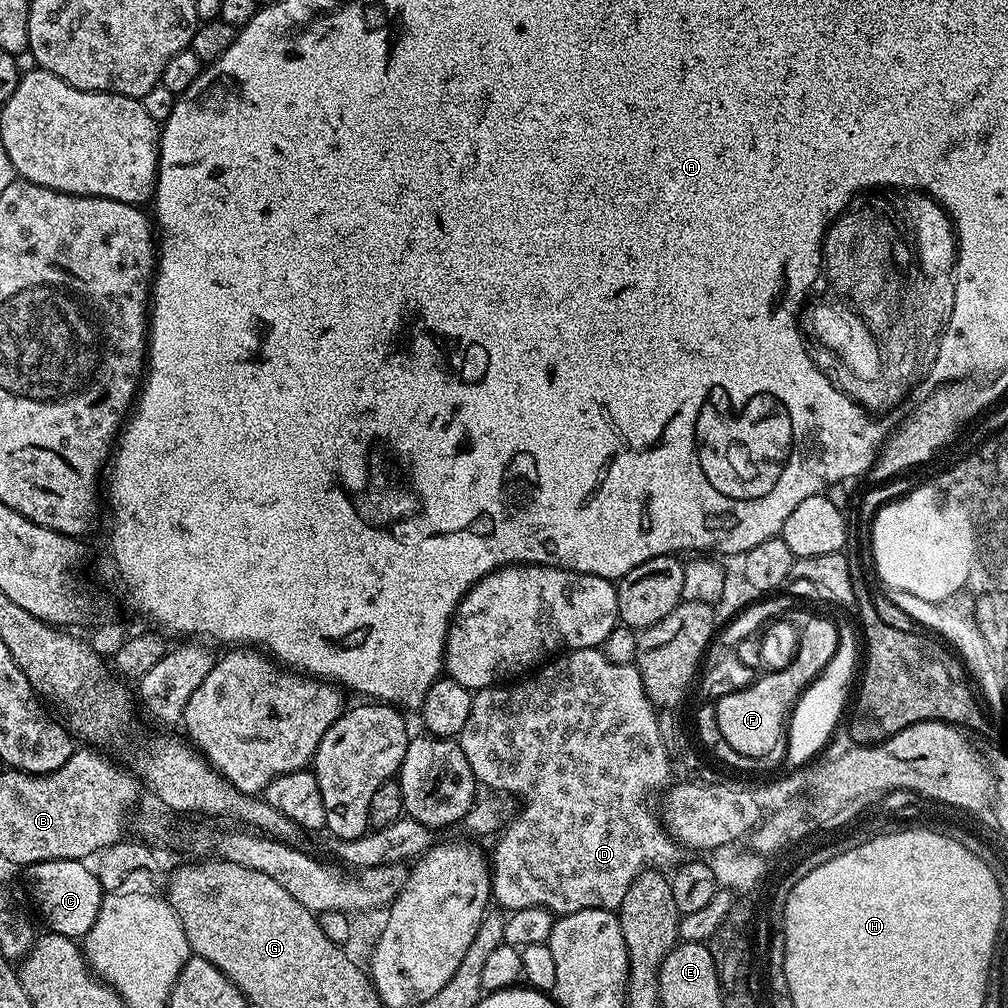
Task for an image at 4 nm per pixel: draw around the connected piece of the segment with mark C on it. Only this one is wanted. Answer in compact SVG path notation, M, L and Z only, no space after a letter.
M43 860L37 864L27 865L26 872L28 872L28 888L32 891L32 900L40 907L41 914L52 923L51 931L71 938L82 938L96 921L102 899L98 878L87 863L83 860Z

